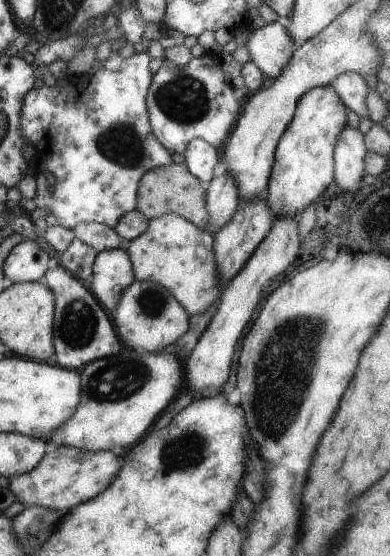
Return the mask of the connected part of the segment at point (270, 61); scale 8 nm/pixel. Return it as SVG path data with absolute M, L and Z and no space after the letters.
M282 20L272 22L259 30L251 30L246 44L248 44L252 62L268 78L273 79L276 79L282 70L289 66L289 61L295 52L293 36L289 34L288 27Z

